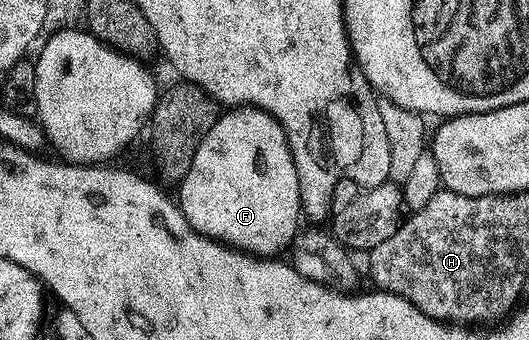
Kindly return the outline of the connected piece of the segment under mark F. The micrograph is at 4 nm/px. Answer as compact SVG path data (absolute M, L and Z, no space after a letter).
M233 106L218 115L199 142L179 191L179 207L187 222L218 245L273 258L299 235L297 223L303 220L299 174L295 174L289 143L277 119L258 108Z

